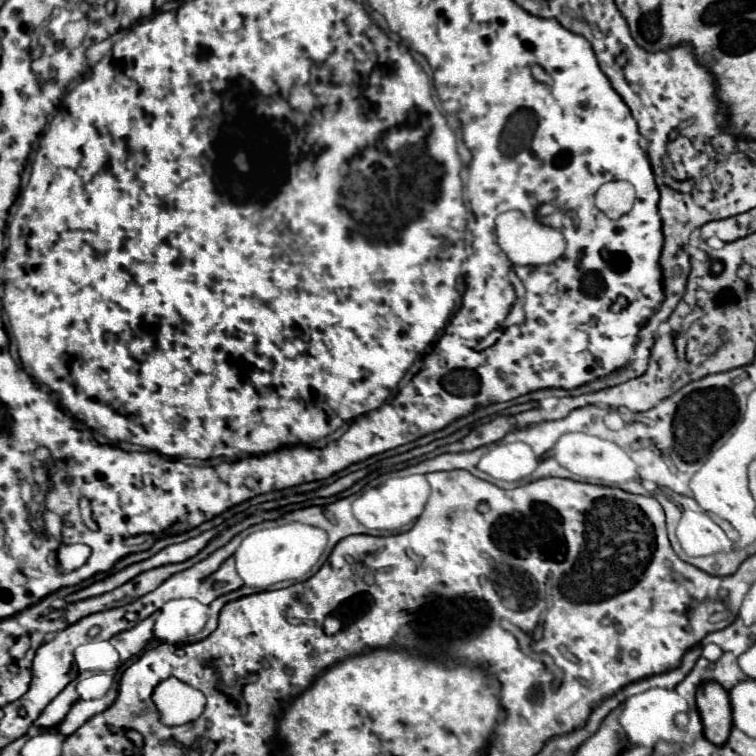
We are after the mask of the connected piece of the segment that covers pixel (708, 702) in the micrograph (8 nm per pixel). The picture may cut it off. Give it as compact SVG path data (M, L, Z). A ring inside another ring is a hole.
M715 681L701 685L697 691L697 711L703 721L705 739L713 745L725 745L733 727L729 693Z

